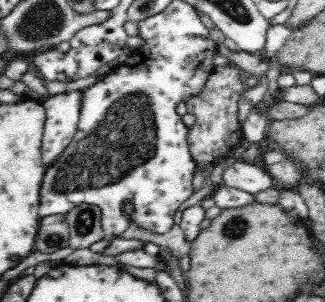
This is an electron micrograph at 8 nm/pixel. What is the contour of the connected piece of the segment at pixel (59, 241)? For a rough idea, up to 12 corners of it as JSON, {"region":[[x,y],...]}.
{"region":[[66,214],[41,217],[35,251],[69,246]]}

